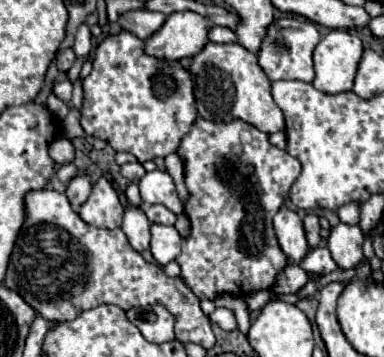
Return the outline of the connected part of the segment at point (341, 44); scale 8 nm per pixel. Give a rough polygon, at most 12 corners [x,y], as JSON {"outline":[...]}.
{"outline":[[330,30],[314,50],[314,88],[352,90],[362,40]]}

